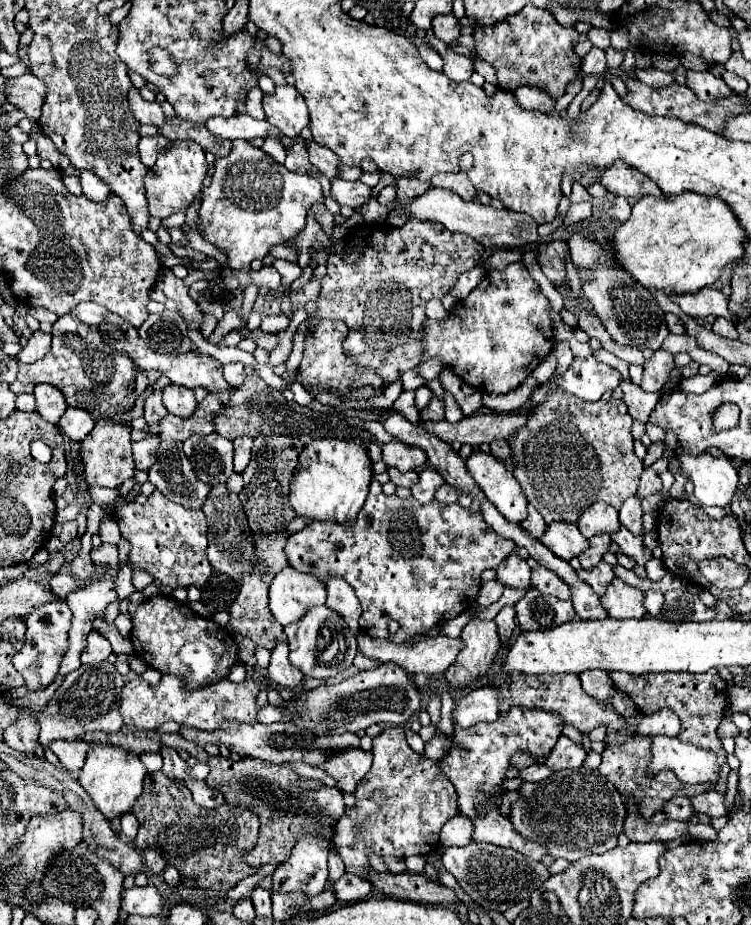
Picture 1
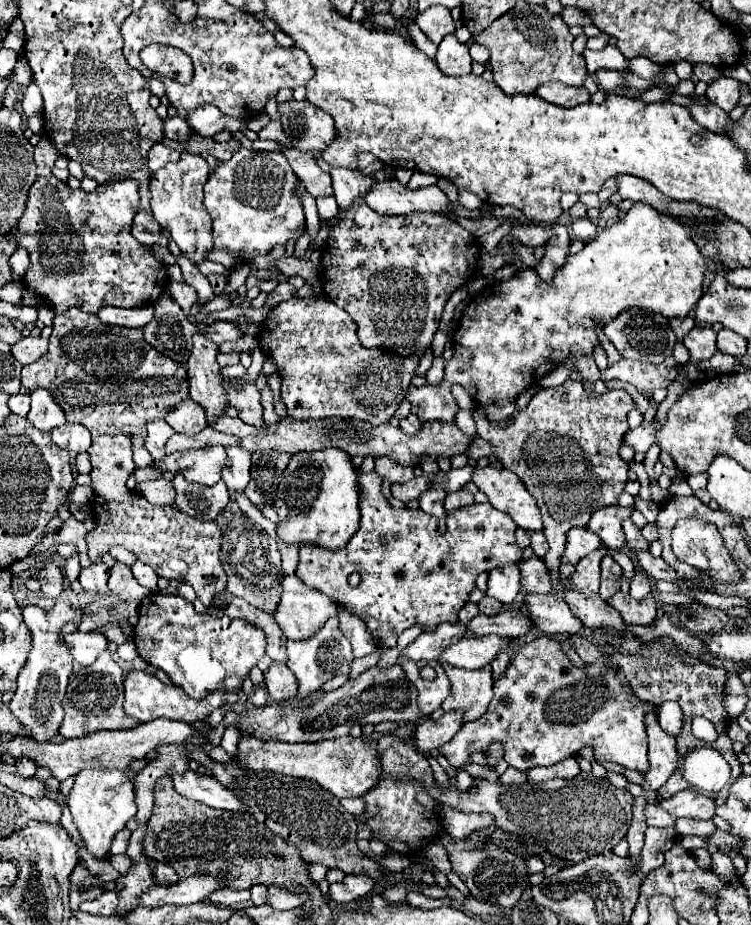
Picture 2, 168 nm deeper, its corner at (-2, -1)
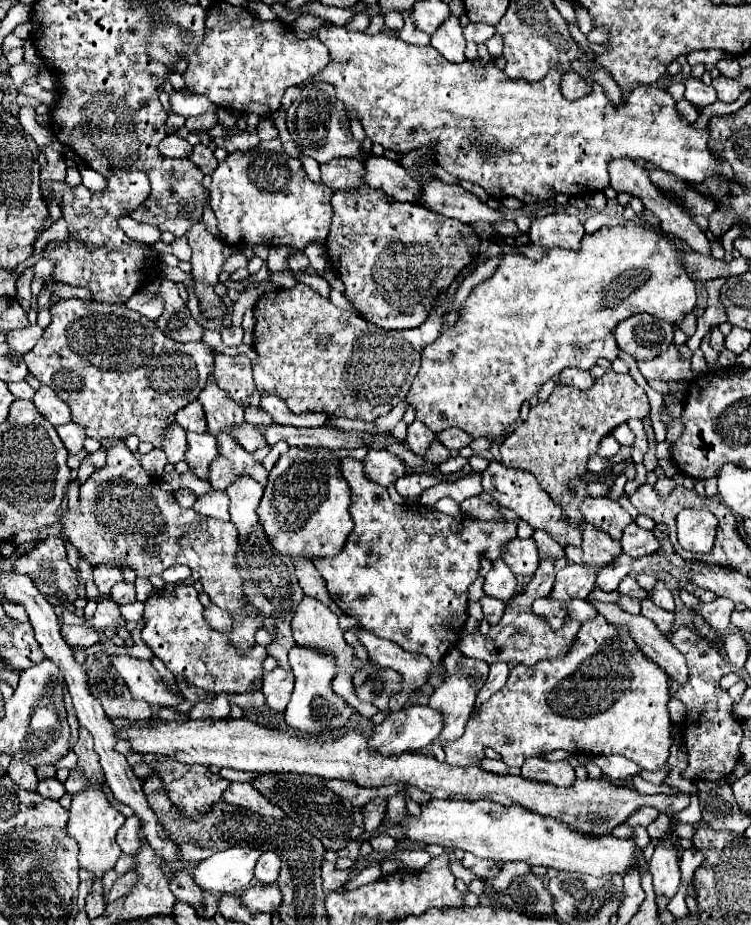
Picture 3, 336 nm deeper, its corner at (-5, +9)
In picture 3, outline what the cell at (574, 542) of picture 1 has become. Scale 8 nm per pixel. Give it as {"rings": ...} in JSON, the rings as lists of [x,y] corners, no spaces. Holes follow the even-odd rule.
{"rings":[[[585,525],[583,543],[579,547],[567,545],[565,553],[569,561],[597,571],[611,565],[617,559],[617,555],[621,555],[621,547],[617,541],[603,535],[603,531],[595,531],[595,527]]]}

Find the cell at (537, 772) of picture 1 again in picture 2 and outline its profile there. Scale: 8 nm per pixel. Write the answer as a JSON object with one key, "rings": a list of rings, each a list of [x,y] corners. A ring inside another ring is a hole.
{"rings":[[[508,767],[506,773],[500,777],[500,783],[504,783],[504,785],[512,785],[512,783],[520,785],[520,783],[526,783],[526,781],[528,781],[528,775],[518,771],[518,769],[512,769],[512,767]]]}

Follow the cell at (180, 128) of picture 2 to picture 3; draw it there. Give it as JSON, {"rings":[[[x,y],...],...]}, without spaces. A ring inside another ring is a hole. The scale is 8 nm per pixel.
{"rings":[[[203,113],[199,117],[189,117],[185,127],[189,131],[209,131],[209,129],[215,127],[215,123],[217,123],[217,115],[215,113]]]}

